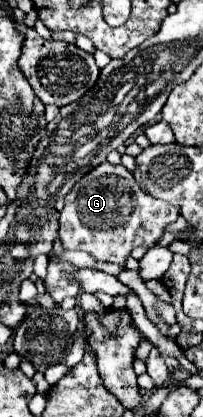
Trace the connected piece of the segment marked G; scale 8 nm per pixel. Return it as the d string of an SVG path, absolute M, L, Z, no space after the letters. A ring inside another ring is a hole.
M103 162L85 174L73 192L65 194L65 206L59 216L59 238L67 250L83 250L99 262L125 264L135 246L151 248L165 234L165 228L179 218L175 206L141 192L133 174L121 166Z

